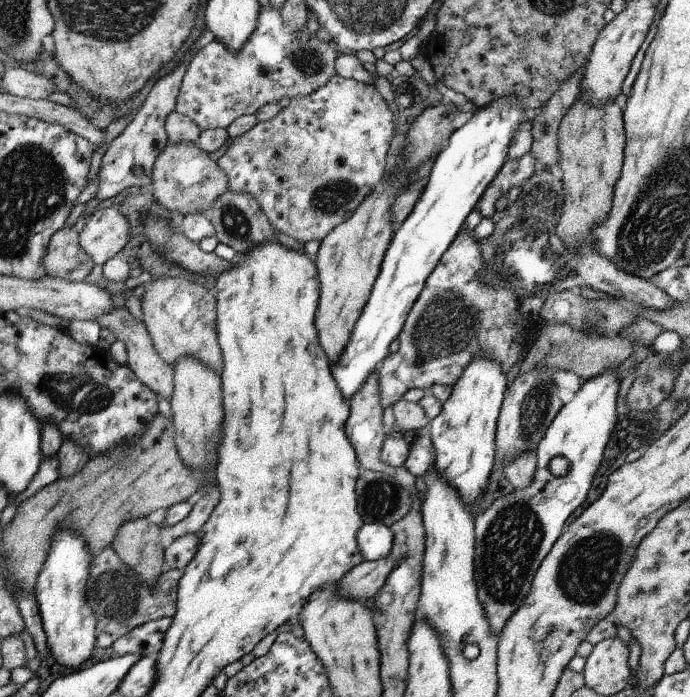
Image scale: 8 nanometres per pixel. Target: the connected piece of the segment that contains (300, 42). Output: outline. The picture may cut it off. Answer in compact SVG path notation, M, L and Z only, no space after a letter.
M269 4L260 10L258 26L250 34L248 42L240 48L240 52L230 52L220 40L214 39L191 57L189 68L184 74L179 88L175 111L192 118L200 130L224 128L242 115L256 115L256 112L264 104L276 103L280 98L294 99L300 96L308 96L314 90L322 88L335 72L335 62L340 55L334 41L329 44L322 42L316 36L304 32L288 32L280 9L272 8Z

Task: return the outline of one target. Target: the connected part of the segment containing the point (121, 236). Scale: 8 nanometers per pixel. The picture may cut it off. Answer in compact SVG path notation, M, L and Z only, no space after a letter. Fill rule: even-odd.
M118 207L95 210L89 215L90 218L87 224L79 233L79 243L95 265L103 265L107 260L115 257L128 244L128 240L130 240L130 222Z

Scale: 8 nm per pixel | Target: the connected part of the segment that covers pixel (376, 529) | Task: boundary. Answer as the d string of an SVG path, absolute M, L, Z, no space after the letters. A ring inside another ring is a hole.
M364 523L358 530L357 544L364 560L375 561L390 555L394 546L394 534L386 525Z

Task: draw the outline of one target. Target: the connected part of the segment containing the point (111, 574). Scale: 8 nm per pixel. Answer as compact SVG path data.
M111 546L104 548L90 562L88 576L88 579L92 577L92 588L88 588L88 606L96 608L94 616L98 621L98 632L106 632L114 638L120 638L148 621L173 618L178 610L178 588L183 574L183 570L165 568L156 586L148 588L139 580L136 571L120 560L115 549Z

